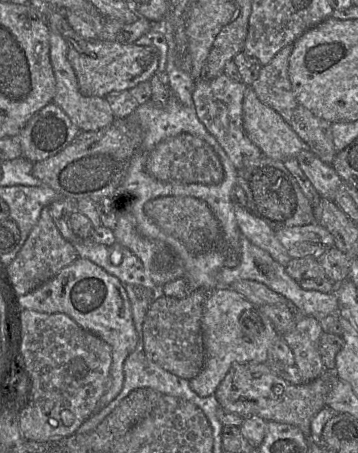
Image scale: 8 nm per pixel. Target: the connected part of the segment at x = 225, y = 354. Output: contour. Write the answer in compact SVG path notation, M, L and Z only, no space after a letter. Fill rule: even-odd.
M221 286L211 292L203 317L205 363L197 376L189 380L191 389L201 397L215 393L220 382L235 363L265 363L269 349L279 335L270 319L258 307L230 286Z

